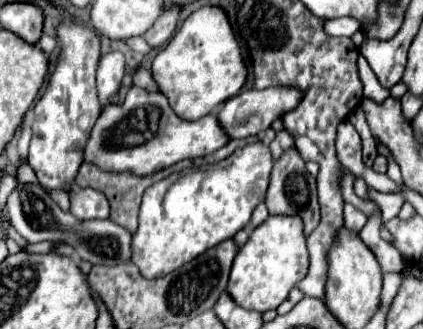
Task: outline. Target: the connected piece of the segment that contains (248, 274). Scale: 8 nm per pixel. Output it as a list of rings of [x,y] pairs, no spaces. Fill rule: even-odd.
[[[268,216],[268,220],[262,222],[238,250],[228,282],[228,294],[232,294],[232,300],[246,310],[266,312],[278,308],[306,272],[308,252],[302,234],[302,220],[298,216]]]

